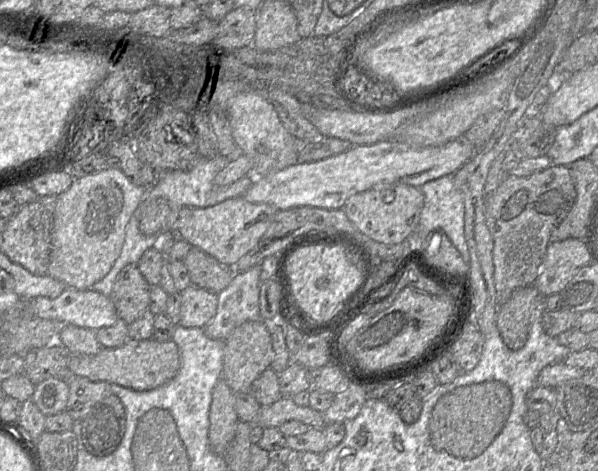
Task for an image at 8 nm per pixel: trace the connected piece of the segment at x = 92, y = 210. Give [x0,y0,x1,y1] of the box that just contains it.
[47,168,146,290]

